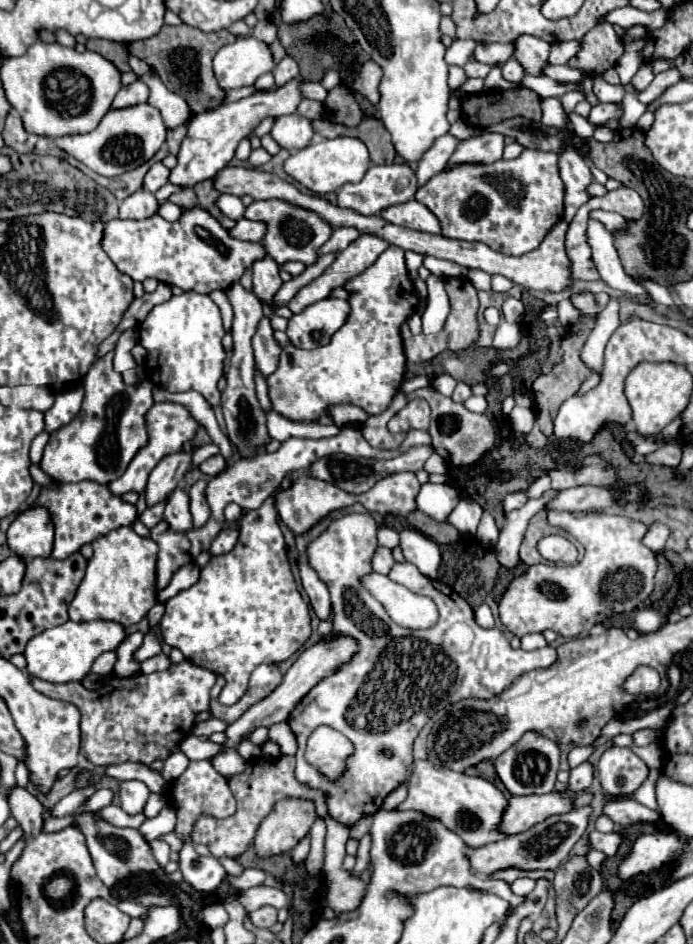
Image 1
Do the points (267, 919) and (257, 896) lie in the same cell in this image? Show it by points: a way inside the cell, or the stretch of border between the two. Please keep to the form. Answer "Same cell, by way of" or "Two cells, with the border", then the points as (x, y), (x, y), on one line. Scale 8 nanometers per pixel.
Two cells, with the border (249, 912), (254, 912), (256, 911), (256, 909), (260, 909), (260, 907), (265, 906), (272, 906), (278, 910)

